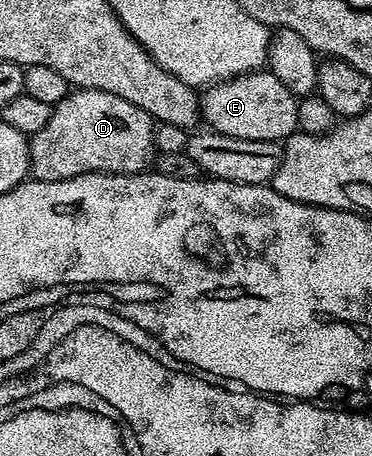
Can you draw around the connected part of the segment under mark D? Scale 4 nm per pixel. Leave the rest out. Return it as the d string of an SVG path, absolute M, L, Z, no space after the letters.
M74 90L65 96L62 103L53 107L47 125L43 125L43 129L29 139L29 170L32 178L63 181L92 171L107 171L110 175L140 175L148 168L145 166L148 163L150 166L155 159L153 127L155 120L131 101L123 101L123 97L115 97L106 91Z

